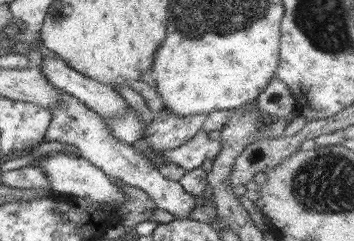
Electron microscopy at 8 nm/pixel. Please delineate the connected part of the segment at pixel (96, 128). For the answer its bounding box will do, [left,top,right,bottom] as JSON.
[44,88,196,219]

